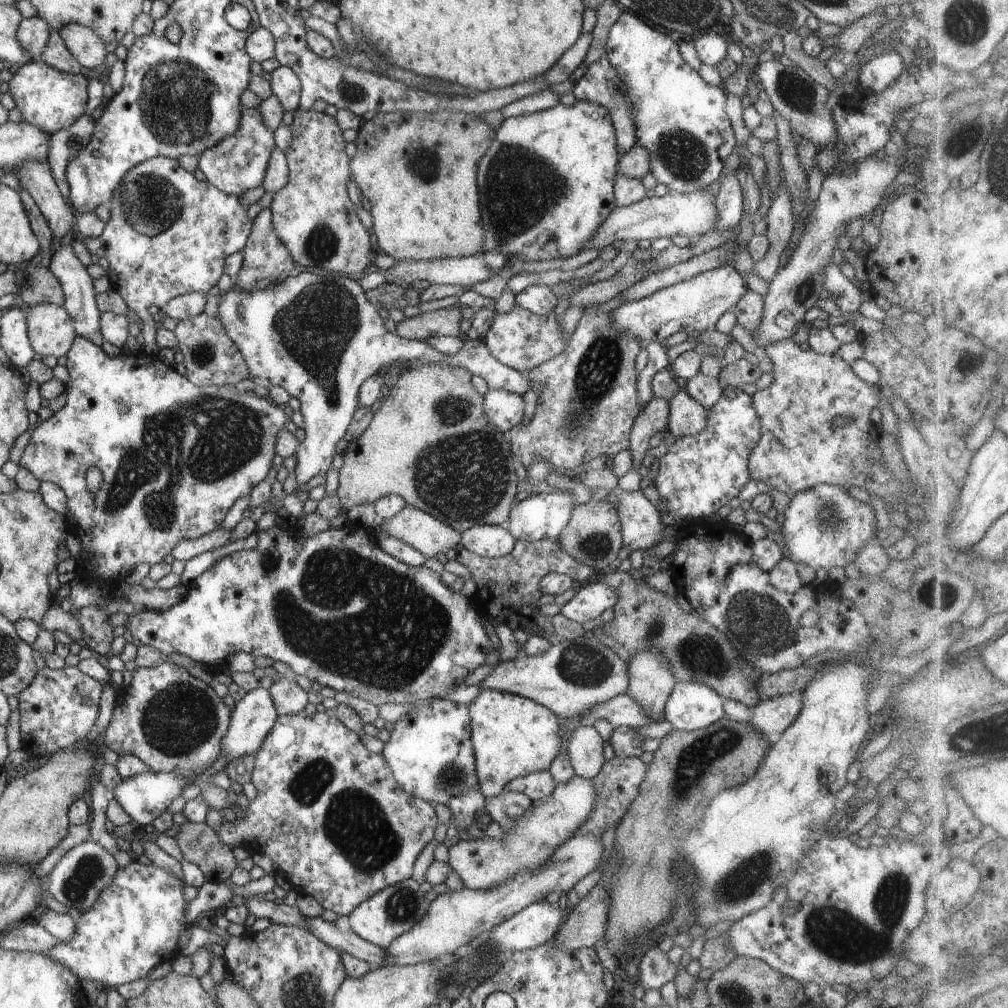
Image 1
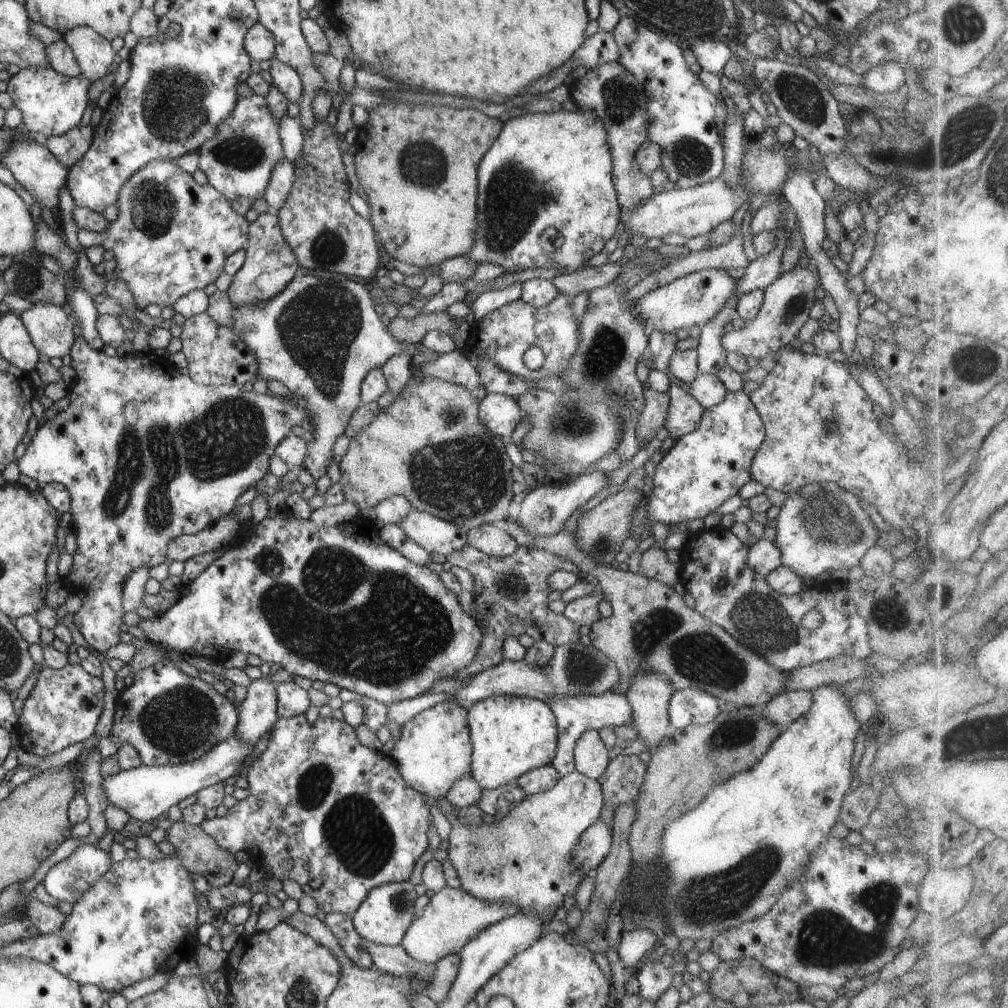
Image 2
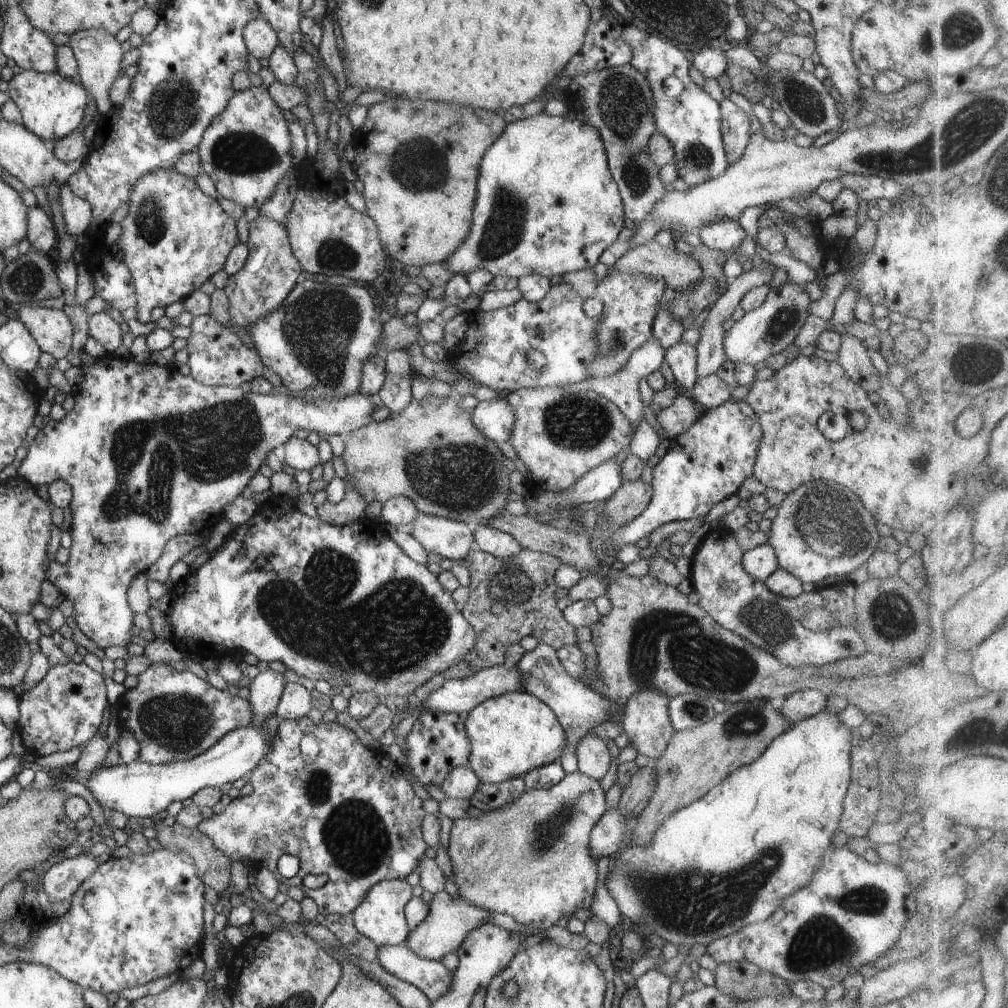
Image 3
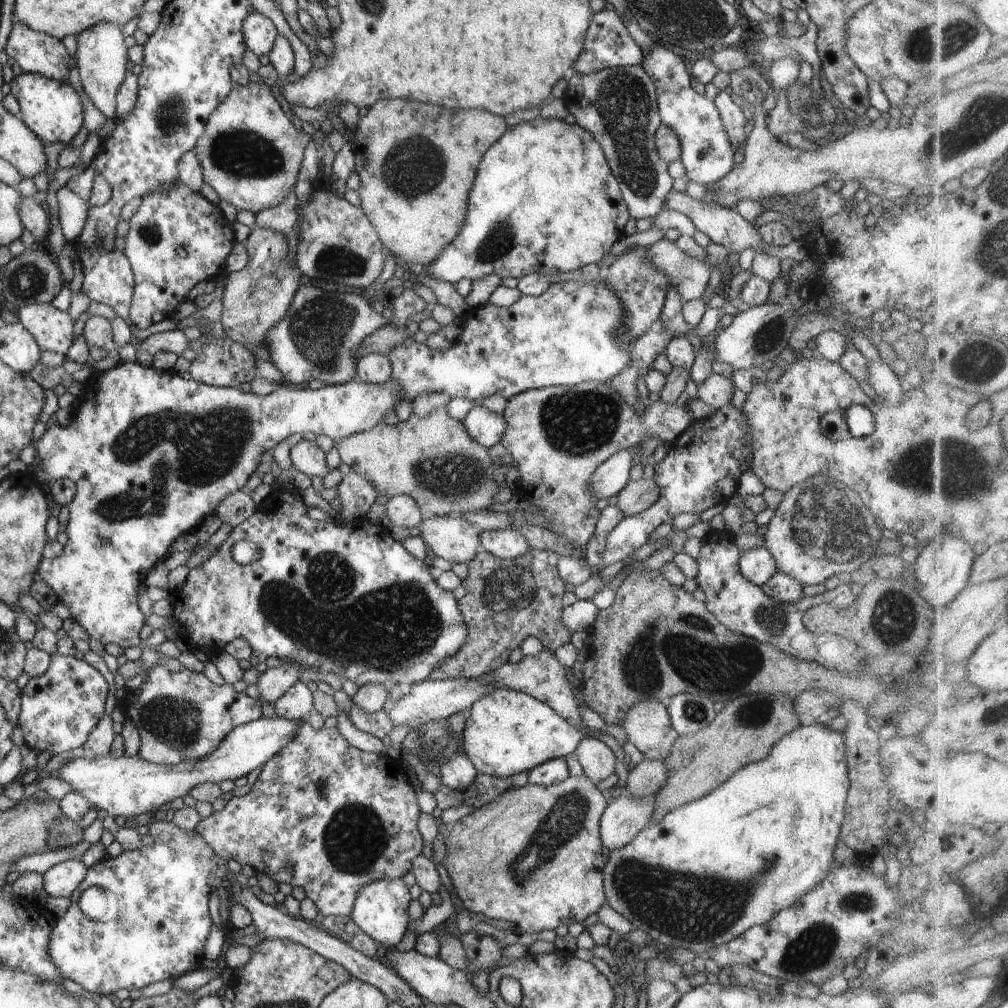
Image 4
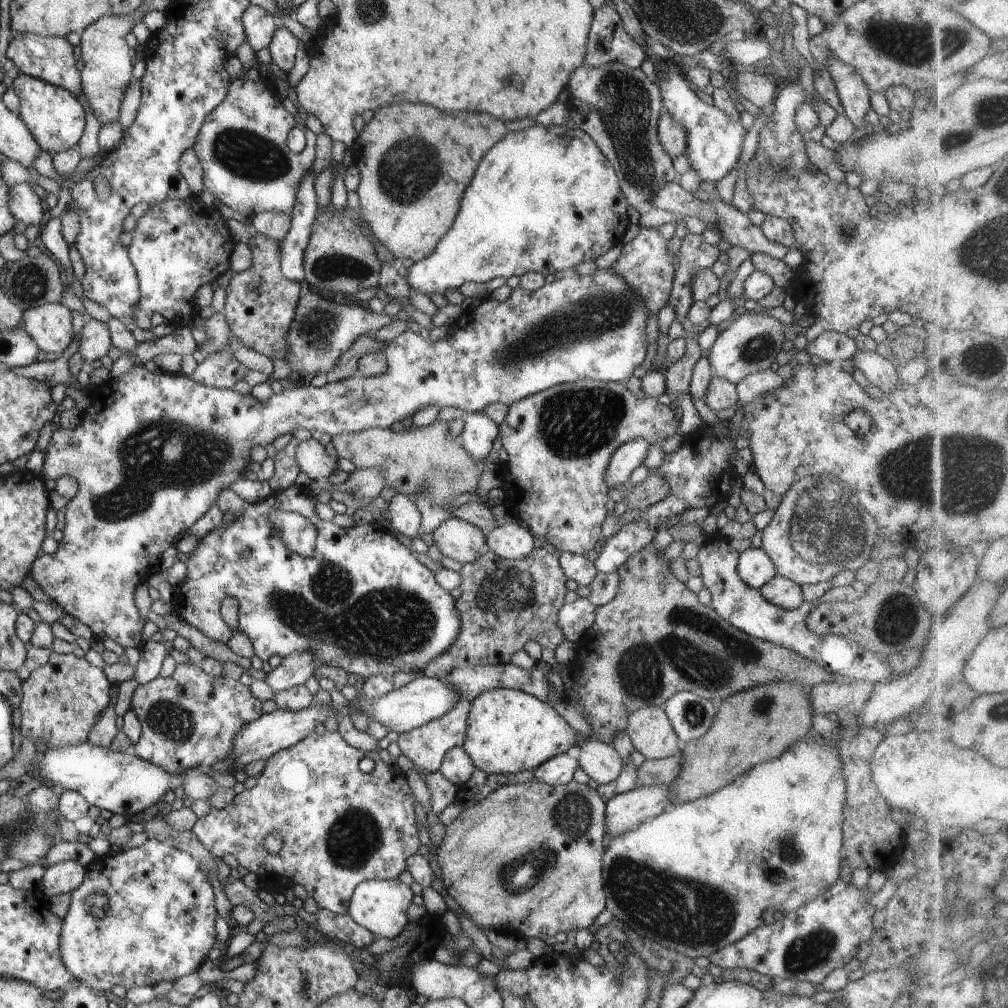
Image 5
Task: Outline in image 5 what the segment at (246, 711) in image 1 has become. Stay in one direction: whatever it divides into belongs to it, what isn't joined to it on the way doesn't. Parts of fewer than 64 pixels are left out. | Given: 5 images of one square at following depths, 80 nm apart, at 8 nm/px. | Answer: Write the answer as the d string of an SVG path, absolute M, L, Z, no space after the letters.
M292 652L282 660L282 664L266 673L266 684L274 690L274 693L287 690L291 687L304 685L306 681L315 675L315 670L322 664L320 660L310 652Z

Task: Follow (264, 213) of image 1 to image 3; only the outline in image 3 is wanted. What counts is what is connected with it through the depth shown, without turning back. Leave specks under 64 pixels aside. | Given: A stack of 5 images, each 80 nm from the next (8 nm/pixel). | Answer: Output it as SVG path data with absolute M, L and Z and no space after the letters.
M264 215L250 221L246 246L249 248L247 261L236 274L229 276L224 290L230 302L232 322L249 332L249 326L255 320L270 314L282 304L290 289L294 288L302 268L293 255L286 227Z

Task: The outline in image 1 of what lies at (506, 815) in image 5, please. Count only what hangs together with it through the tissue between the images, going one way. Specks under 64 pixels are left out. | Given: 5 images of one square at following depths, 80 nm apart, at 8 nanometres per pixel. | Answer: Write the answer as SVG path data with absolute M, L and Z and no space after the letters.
M575 774L568 782L556 785L554 792L545 801L532 801L533 810L512 831L504 831L506 838L503 842L485 835L472 841L460 840L449 848L448 862L466 888L474 890L486 890L505 883L518 873L535 871L567 838L573 836L587 816L591 816L594 801L595 790L591 779Z

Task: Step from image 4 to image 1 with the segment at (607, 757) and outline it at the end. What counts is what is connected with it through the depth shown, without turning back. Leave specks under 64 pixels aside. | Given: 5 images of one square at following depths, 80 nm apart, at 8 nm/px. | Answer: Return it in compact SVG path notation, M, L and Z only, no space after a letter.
M592 725L579 726L568 739L567 755L575 774L591 779L605 763L604 741Z

